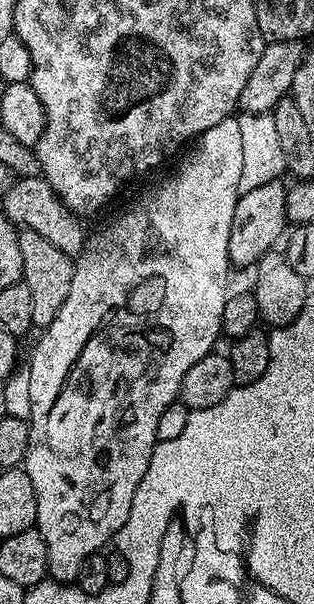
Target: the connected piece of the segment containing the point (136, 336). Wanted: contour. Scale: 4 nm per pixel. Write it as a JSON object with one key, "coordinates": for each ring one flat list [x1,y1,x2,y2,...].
{"coordinates":[[233,116,214,124,214,128,206,128,199,138,195,139,192,151,176,166,173,174,165,176,161,182,148,186,113,222,105,224,84,239,82,252,74,259,70,292,66,295,66,304,58,308,58,316,43,331,44,334,36,342,32,350,32,359,26,362,29,370,30,386,30,429,28,431,28,447,22,468,30,476,30,484,34,484,34,496,38,500,35,529,39,530,42,540,46,540,48,549,48,578,54,582,65,584,75,583,78,572,86,560,86,556,99,554,119,534,122,524,130,515,130,504,134,500,134,492,138,492,138,484,146,476,146,468,150,468,152,449,156,447,158,420,166,408,180,397,182,376,202,360,202,356,213,353,216,337,221,337,223,305,226,304,230,290,228,286,228,241,230,240,230,224,234,220,236,200,240,197,238,180,242,176,242,132,238,132,239,117]]}

